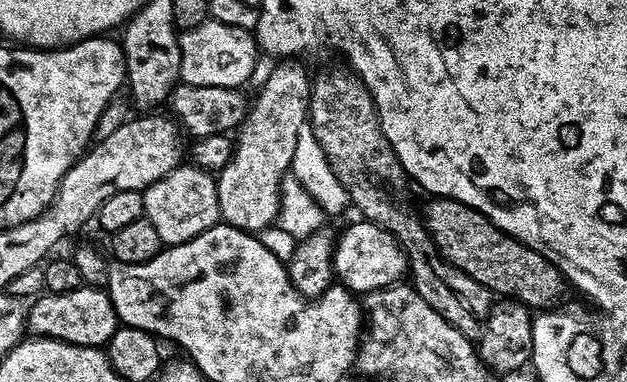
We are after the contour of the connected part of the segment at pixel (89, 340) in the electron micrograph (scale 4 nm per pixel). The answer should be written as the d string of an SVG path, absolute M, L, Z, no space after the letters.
M84 286L77 290L69 290L65 294L47 292L32 304L35 305L30 305L29 308L29 328L37 336L48 336L77 346L103 348L121 327L110 291L102 288Z

